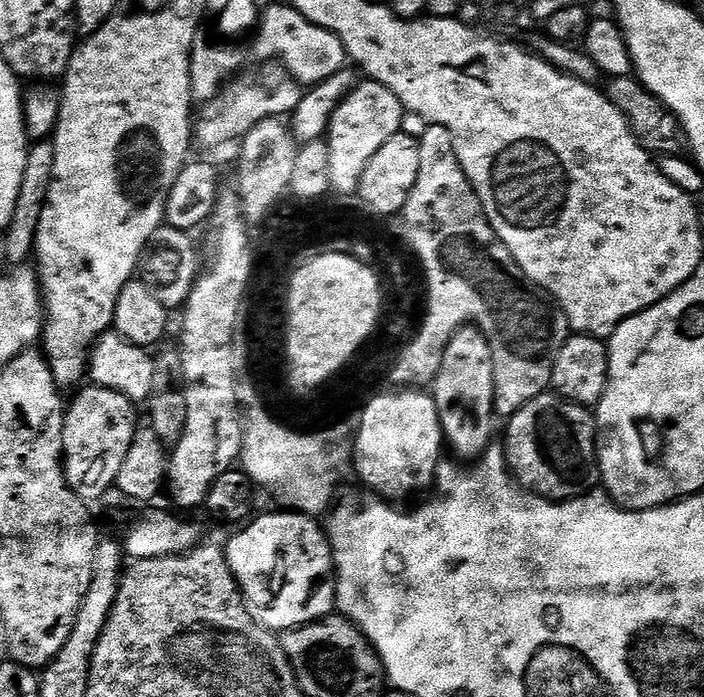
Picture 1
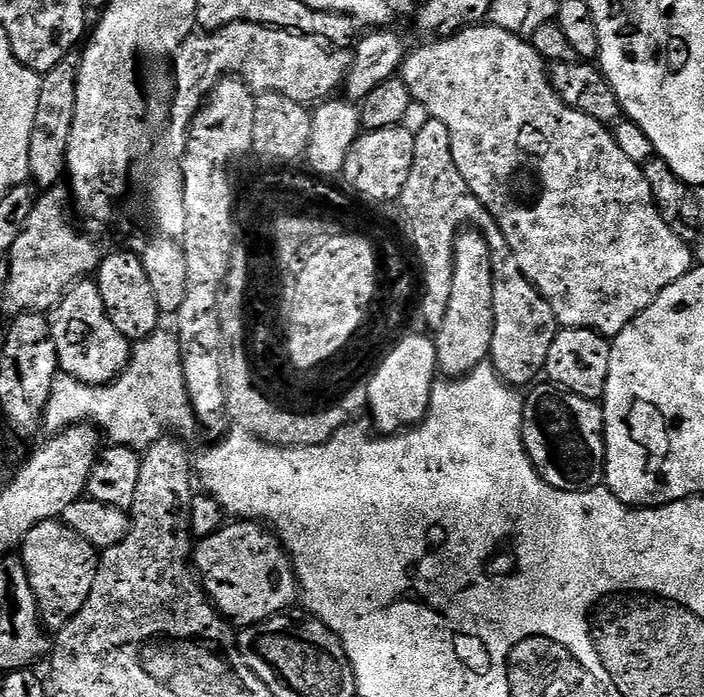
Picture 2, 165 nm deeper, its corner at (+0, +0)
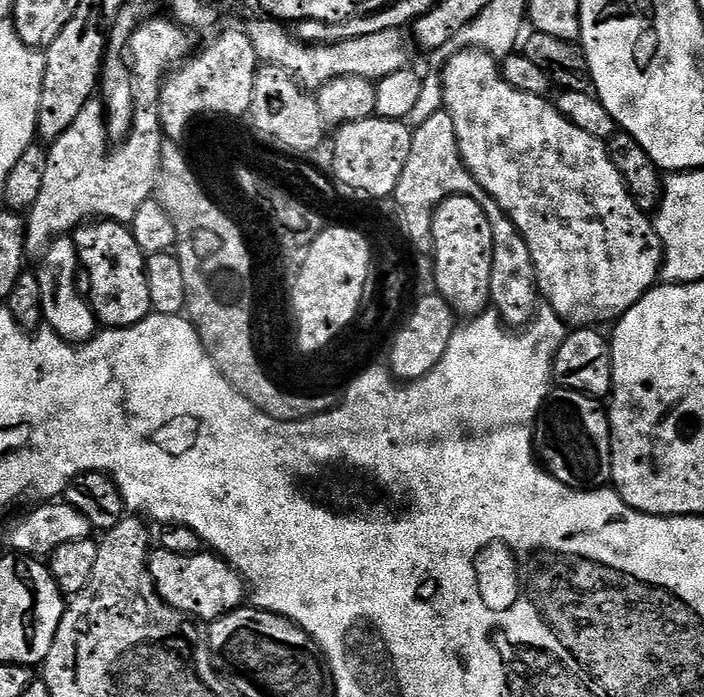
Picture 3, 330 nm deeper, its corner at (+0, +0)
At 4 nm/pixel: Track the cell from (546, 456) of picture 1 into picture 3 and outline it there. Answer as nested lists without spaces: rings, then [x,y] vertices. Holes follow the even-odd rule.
[[[557,387],[549,391],[548,399],[540,408],[540,415],[536,417],[536,426],[534,429],[534,451],[538,457],[539,463],[551,474],[555,480],[562,482],[565,488],[578,488],[581,490],[591,490],[593,488],[603,488],[612,479],[612,427],[608,421],[608,408],[605,407],[597,397],[587,396],[581,392],[575,392],[569,388]]]

